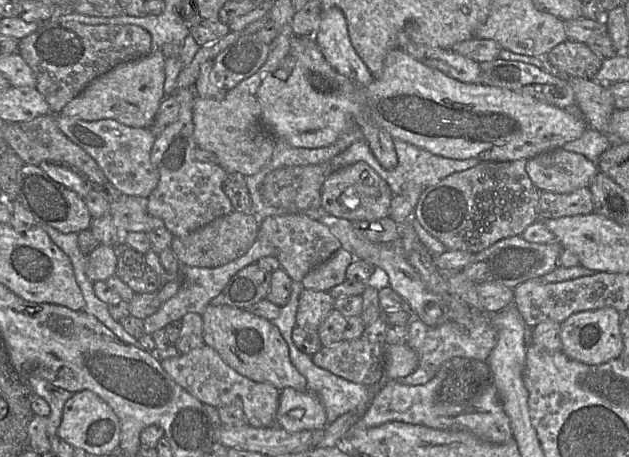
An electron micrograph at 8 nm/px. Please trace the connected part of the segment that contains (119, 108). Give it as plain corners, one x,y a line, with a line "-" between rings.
157,49
140,59
115,66
91,81
60,114
89,122
112,119
132,128
151,128
165,98
165,60
162,50

